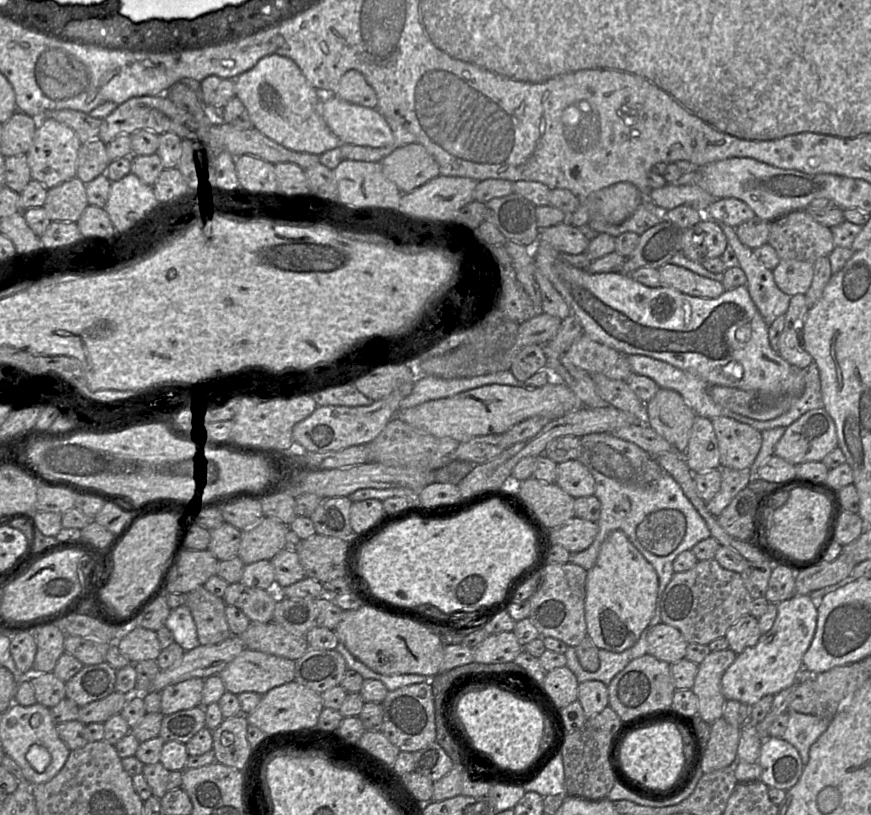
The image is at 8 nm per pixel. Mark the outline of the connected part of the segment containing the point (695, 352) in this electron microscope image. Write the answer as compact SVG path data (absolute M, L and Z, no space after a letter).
M539 241L533 247L533 257L536 267L550 280L555 289L561 294L565 302L579 319L583 334L591 340L607 345L625 355L644 355L673 365L679 369L688 371L707 382L709 385L721 385L734 387L747 391L771 391L783 381L791 372L792 366L785 361L778 352L775 352L769 343L769 326L765 323L757 307L752 301L747 286L740 286L733 290L726 290L715 299L699 298L684 294L674 288L660 286L648 287L631 278L630 275L621 273L589 273L584 269L579 269L561 260L561 254L553 249L547 242Z

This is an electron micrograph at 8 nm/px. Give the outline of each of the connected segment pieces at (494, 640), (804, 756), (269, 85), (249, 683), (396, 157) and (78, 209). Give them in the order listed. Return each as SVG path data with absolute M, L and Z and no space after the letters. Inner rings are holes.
M503 631L489 636L473 648L474 662L478 663L506 663L513 662L523 651L513 631Z
M789 707L788 715L788 725L781 738L797 749L804 768L809 762L810 747L824 733L832 718L789 711Z
M269 55L234 79L235 98L245 106L253 128L282 145L317 156L341 146L320 113L322 94L307 81L296 63L283 56Z
M245 648L234 660L232 660L220 673L226 691L234 694L243 692L255 692L264 695L272 688L281 686L295 679L295 661Z
M417 142L397 148L380 163L384 176L393 182L402 194L409 193L440 175L434 158Z
M77 177L48 189L43 205L54 222L77 222L89 205L85 184Z

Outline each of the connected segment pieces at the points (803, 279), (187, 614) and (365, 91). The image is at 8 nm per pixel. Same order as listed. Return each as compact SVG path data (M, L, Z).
M781 259L773 270L773 275L776 285L783 293L791 297L805 295L812 283L813 263Z
M181 605L171 609L165 626L173 633L175 642L185 651L190 651L200 645L196 624L188 606Z
M351 69L343 74L334 94L349 103L377 109L376 93L357 70Z

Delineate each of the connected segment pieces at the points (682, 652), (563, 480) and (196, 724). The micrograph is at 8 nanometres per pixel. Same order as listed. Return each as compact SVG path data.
M659 623L648 633L647 653L668 664L686 658L687 646L682 633L668 624Z
M578 459L557 464L555 483L573 498L595 493L594 477Z
M197 706L164 715L159 737L164 742L177 741L186 744L203 727L205 727L205 708Z

